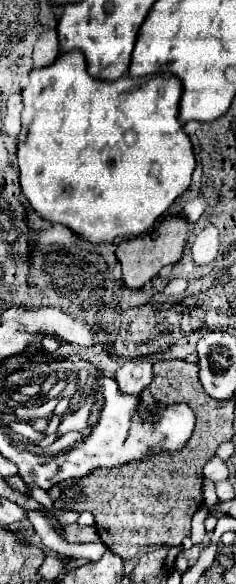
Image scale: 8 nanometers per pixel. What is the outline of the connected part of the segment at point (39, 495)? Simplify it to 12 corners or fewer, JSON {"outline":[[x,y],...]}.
{"outline":[[28,486],[30,494],[36,502],[40,502],[44,508],[52,510],[54,504],[50,496],[38,488]]}

